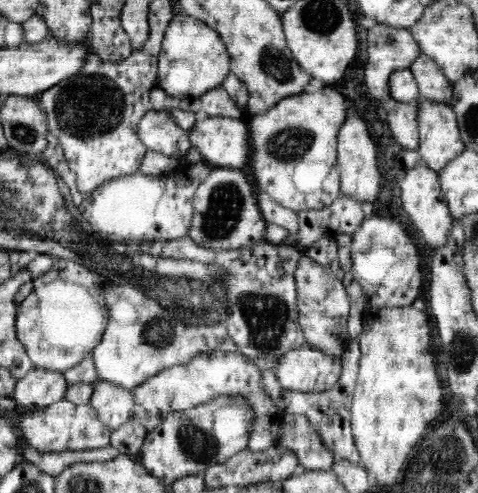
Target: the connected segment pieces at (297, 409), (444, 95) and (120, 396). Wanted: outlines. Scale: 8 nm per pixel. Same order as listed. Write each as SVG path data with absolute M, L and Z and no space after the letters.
M358 340L348 342L345 353L341 358L342 370L340 378L328 391L303 393L284 389L278 379L275 378L273 370L260 370L260 382L263 384L265 393L272 398L274 406L289 413L306 416L314 430L320 435L322 442L332 451L333 456L349 460L354 464L360 464L361 462L351 431L351 405L360 366L360 345L358 343Z
M426 53L414 56L410 64L410 73L416 79L419 96L422 98L448 103L453 95L453 86L447 82L439 66Z
M107 381L93 383L91 404L108 430L116 430L133 414L133 391Z

